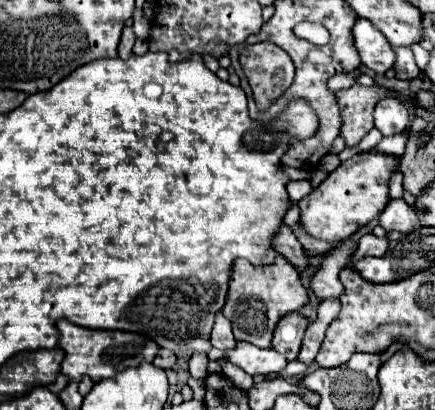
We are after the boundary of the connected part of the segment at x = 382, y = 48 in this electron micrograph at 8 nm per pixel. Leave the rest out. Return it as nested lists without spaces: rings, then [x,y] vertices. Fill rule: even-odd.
[[[356,18],[352,26],[352,36],[360,60],[366,68],[370,68],[376,74],[384,74],[388,68],[394,66],[396,56],[392,52],[392,46],[388,44],[382,32],[378,32],[376,28],[372,28],[372,24],[368,24],[368,20]]]

